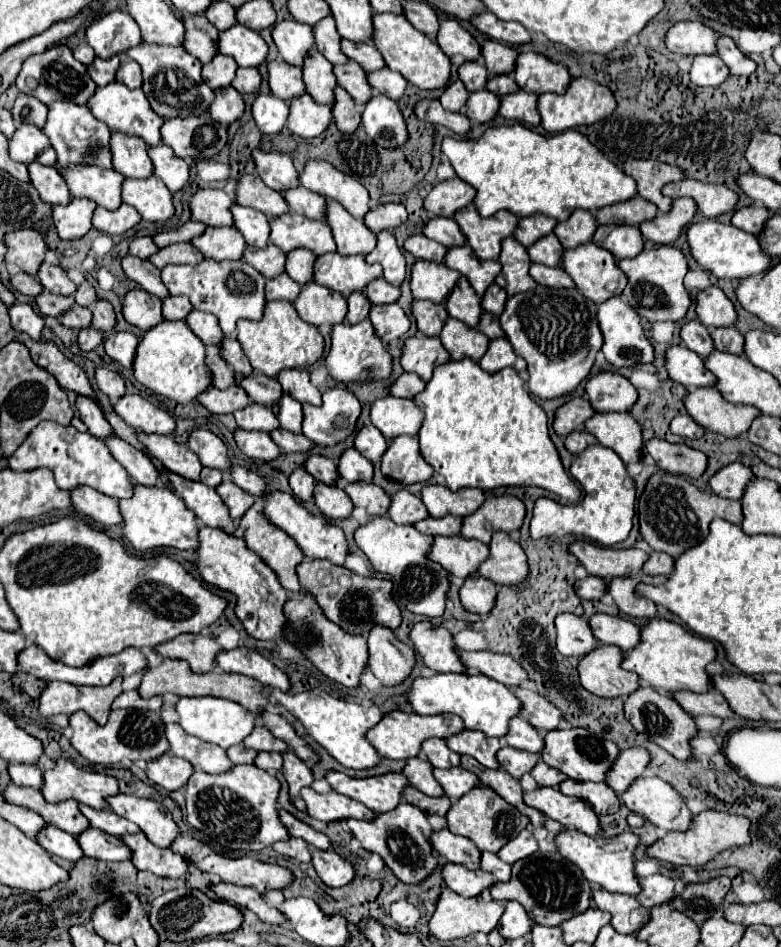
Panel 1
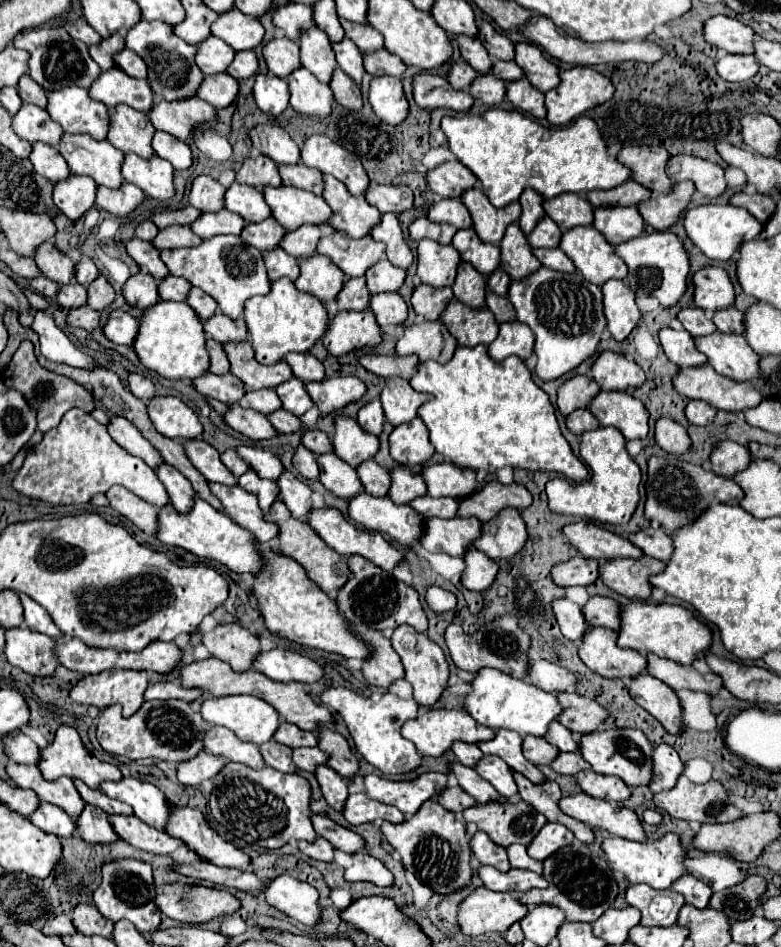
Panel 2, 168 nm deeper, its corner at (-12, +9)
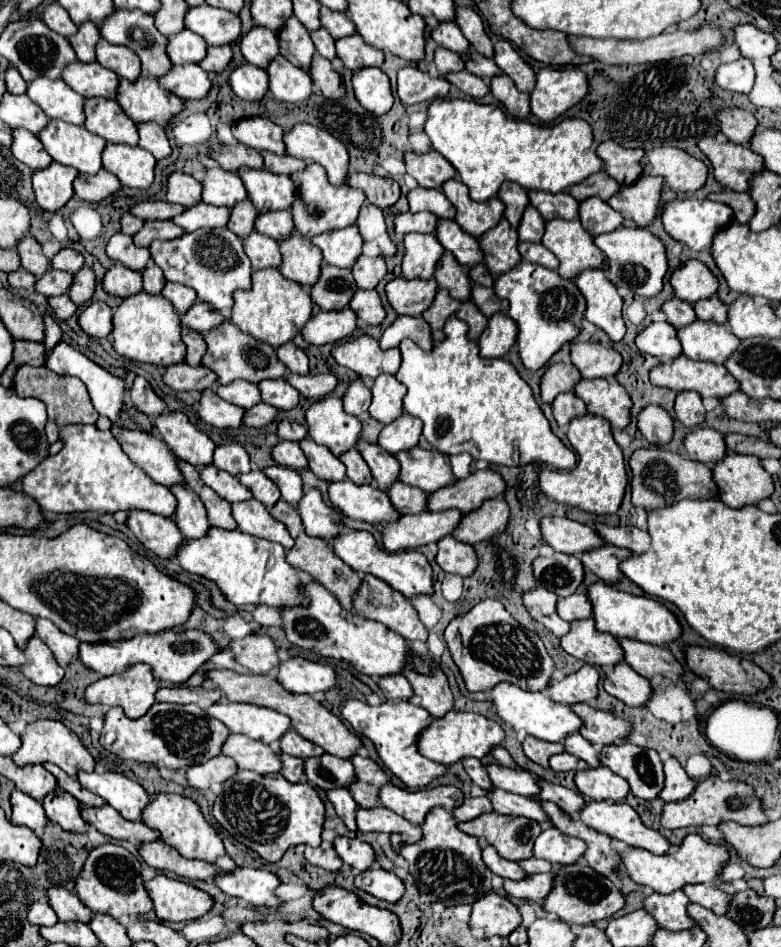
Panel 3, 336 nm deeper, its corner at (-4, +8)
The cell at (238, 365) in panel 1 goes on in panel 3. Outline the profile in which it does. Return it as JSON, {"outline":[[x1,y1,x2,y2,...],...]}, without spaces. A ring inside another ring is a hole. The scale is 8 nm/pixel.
{"outline":[[195,302,185,314,181,314,181,324,203,334,209,328,215,328,217,324,221,324,221,318,223,316,215,308,209,308,209,304]]}

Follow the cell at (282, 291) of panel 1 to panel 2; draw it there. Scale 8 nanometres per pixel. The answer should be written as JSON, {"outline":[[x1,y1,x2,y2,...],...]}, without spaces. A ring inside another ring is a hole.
{"outline":[[281,247,273,253,263,253,263,259,265,259,271,281,277,281,281,277,289,277,291,281,297,281,299,273,301,273,299,263,297,263,297,259,289,257]]}

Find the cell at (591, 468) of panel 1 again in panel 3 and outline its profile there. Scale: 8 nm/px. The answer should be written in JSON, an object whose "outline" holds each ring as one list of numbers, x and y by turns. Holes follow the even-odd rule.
{"outline":[[593,414,575,416,569,422,567,438,579,456,577,466,573,470,549,470,549,468,545,468,539,474,541,490,557,502,577,506,577,508,591,512,591,514,615,514,619,510,623,494,625,494,627,472,625,472,621,448,613,440,611,424,603,416,593,416]]}

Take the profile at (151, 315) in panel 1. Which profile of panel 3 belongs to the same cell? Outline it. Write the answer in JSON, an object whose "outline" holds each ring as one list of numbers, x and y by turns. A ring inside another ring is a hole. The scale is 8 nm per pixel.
{"outline":[[113,264,113,268,109,268,105,272,105,278,103,278,103,290,107,294,113,294,113,296,119,296,119,298,125,298,127,294,131,296,133,292,141,292,141,272,135,272,135,270,129,270,127,266,123,264]]}

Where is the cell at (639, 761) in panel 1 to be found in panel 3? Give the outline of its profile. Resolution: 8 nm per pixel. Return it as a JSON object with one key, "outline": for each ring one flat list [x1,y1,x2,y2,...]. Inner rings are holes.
{"outline":[[667,758,663,760,663,764,665,764,665,788,659,798,665,802,681,802,689,798,697,782,687,776,687,772,681,768,681,764,675,758]]}

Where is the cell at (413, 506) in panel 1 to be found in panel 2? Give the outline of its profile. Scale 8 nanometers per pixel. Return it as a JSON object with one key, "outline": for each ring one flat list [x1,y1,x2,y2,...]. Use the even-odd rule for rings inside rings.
{"outline":[[407,467,391,471,391,489,389,497,397,505,409,505,413,499,427,495,427,485,421,475,411,473]]}

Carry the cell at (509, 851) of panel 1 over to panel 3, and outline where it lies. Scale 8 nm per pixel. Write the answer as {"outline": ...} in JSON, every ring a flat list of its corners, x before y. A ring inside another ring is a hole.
{"outline":[[545,828,535,840,535,856,549,860,553,866,575,864,587,850,587,844,579,838,571,838,557,828]]}

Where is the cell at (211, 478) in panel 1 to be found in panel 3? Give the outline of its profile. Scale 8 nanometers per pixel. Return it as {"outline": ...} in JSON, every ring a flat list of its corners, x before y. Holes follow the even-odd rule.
{"outline":[[237,442,215,448,215,466,229,472,231,476,239,476,251,470,247,450]]}

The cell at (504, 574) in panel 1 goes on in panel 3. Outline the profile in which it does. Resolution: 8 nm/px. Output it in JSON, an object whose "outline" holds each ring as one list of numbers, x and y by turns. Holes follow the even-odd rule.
{"outline":[[491,498,485,500,477,510,463,514,457,528,451,532,451,536,459,542,475,546,477,540,487,540,497,536,501,528,505,528,509,518,509,506,503,498]]}

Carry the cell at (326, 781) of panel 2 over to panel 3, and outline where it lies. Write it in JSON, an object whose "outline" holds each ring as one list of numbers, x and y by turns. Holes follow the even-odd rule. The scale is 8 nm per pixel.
{"outline":[[337,788,333,792,327,792,327,798,333,802,337,814,343,818,343,822,347,824,349,830,357,832,357,822,355,822,355,812,357,812,357,802,353,800,353,796,349,794,349,790]]}

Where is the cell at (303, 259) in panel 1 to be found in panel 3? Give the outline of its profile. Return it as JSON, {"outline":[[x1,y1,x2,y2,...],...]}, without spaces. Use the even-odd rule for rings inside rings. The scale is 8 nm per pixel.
{"outline":[[289,210,257,214,255,230,261,232,261,234,271,236,275,240,285,240,293,232,293,220,289,216]]}

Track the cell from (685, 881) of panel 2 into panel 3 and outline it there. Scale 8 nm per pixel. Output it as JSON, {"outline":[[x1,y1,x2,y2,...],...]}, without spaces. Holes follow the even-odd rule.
{"outline":[[689,884,683,890,685,890,685,894,689,896,691,902,701,904,701,906,713,910,715,914,727,914,727,910,729,910,731,896,725,894,723,890,719,890,717,886,711,886,711,884]]}

